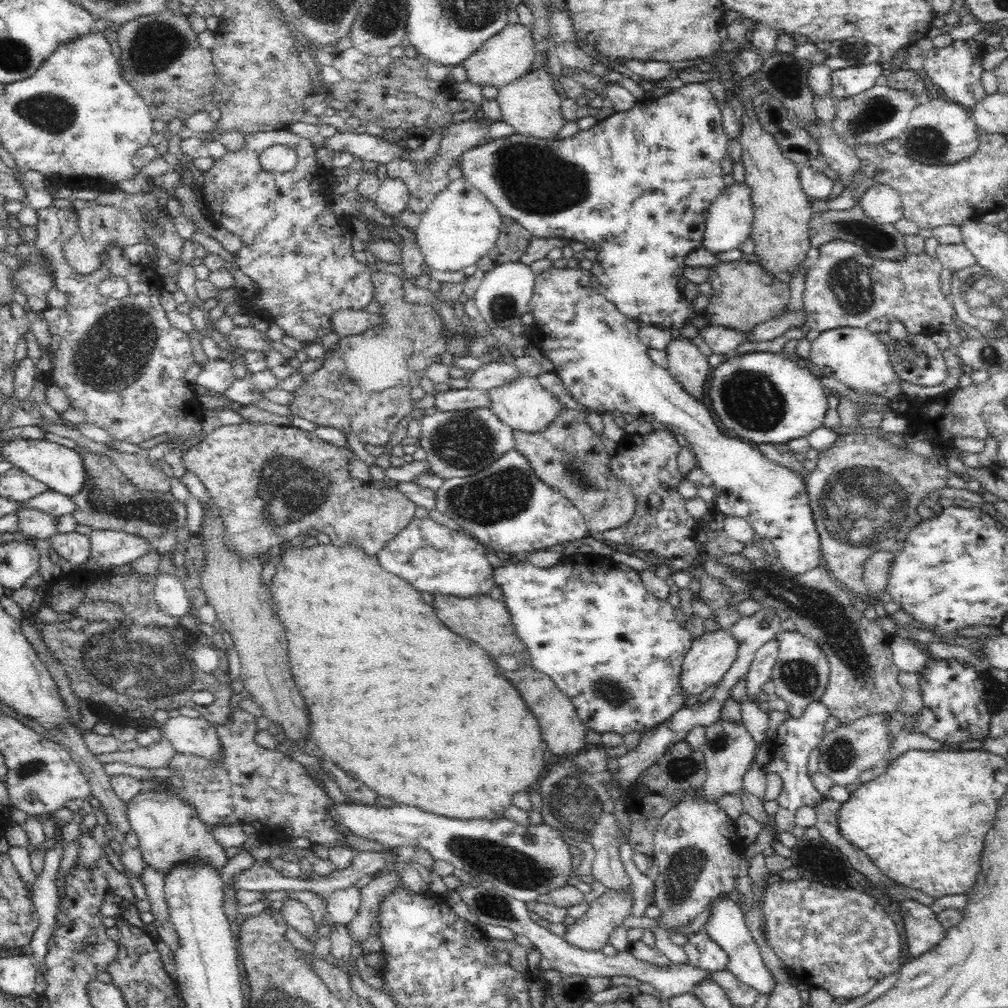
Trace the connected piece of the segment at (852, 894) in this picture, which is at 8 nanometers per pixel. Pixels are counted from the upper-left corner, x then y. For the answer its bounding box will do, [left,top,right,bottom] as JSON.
[761,879,902,998]

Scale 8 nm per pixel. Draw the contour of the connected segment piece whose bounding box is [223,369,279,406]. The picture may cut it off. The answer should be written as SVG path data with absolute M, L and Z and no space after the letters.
M264 369L262 372L247 373L244 378L236 379L223 392L223 395L230 401L249 406L255 401L263 400L264 391L271 388L279 388L278 383L276 375L268 369Z

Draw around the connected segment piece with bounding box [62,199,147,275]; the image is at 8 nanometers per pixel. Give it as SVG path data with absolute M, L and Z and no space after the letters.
M71 199L71 201L74 204L73 211L77 212L79 216L79 230L72 236L71 240L68 240L62 246L62 251L64 251L64 257L66 257L68 265L77 274L87 275L100 270L103 264L98 258L98 254L107 249L112 242L122 246L122 248L131 244L138 244L138 242L146 243L147 234L145 230L123 209L104 206L94 200Z

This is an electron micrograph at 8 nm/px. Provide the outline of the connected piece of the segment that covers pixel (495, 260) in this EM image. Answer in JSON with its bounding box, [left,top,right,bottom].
[486,218,532,264]

